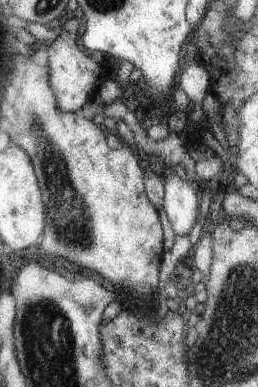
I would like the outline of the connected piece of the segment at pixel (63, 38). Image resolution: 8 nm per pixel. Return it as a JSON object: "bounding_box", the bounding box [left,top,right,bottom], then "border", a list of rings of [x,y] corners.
{"bounding_box":[42,16,100,113],"border":[[[70,16],[63,22],[59,35],[42,49],[42,56],[47,62],[50,87],[54,91],[58,109],[72,113],[79,112],[93,95],[93,90],[97,90],[97,86],[100,86],[97,80],[97,66],[93,64],[93,58],[89,58],[85,50],[79,48],[77,44],[77,26],[81,24],[77,24],[77,19]]]}

